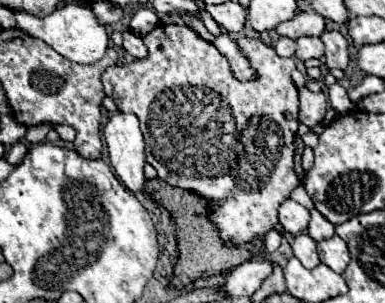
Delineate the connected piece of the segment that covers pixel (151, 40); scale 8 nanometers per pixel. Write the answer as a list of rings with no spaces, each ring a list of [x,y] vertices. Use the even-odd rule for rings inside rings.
[[[158,25],[142,39],[148,47],[148,57],[132,61],[130,65],[106,69],[102,85],[104,93],[118,105],[118,111],[134,113],[138,117],[146,141],[146,161],[166,183],[196,193],[208,201],[206,215],[218,227],[226,247],[236,247],[242,241],[264,237],[272,229],[282,233],[284,229],[278,221],[278,205],[290,197],[294,187],[300,185],[298,177],[294,179],[292,143],[298,129],[298,91],[290,79],[290,73],[296,69],[294,59],[278,57],[276,51],[260,39],[240,37],[238,47],[256,71],[254,79],[240,81],[234,77],[228,59],[186,25]],[[162,93],[164,105],[154,105]]]

